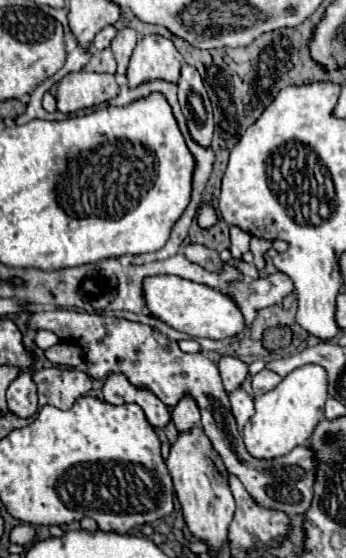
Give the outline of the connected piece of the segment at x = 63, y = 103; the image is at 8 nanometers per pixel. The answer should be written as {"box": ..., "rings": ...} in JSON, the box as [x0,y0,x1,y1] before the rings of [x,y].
{"box":[57,72,119,114],"rings":[[[73,72],[67,74],[61,82],[57,82],[57,110],[65,114],[73,114],[85,108],[101,106],[107,100],[119,94],[119,86],[113,74],[97,74],[97,72]]]}

